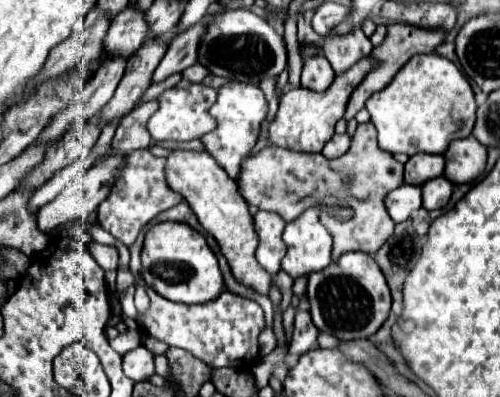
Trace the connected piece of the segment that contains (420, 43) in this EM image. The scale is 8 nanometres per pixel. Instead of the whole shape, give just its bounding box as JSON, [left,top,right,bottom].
[345,23,443,119]

